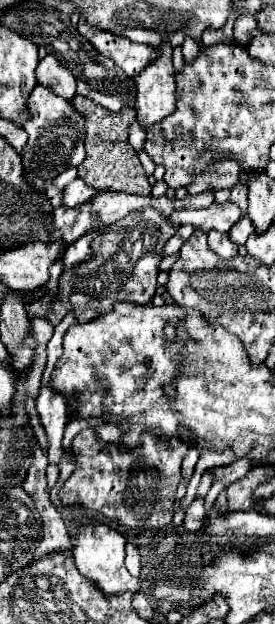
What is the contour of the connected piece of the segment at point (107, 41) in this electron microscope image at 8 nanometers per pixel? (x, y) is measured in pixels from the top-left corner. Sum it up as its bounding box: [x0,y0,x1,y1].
[76,21,156,77]

